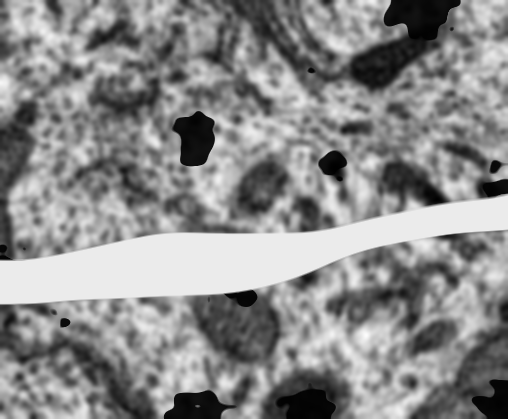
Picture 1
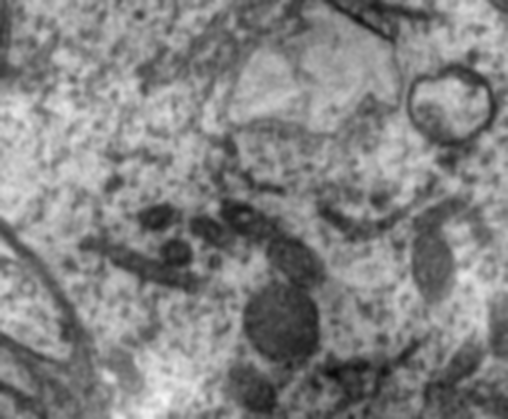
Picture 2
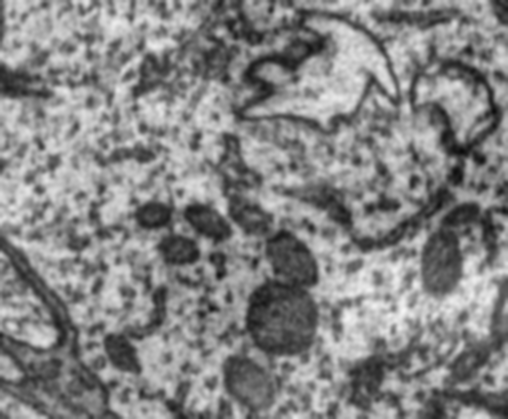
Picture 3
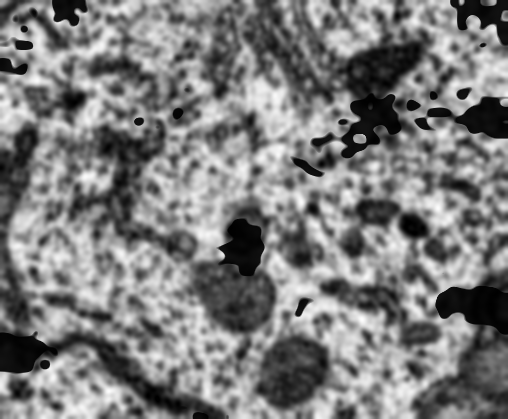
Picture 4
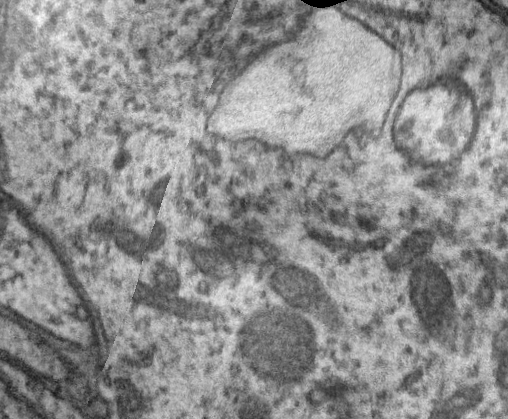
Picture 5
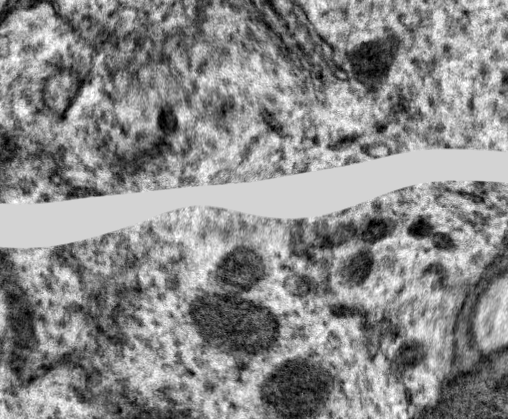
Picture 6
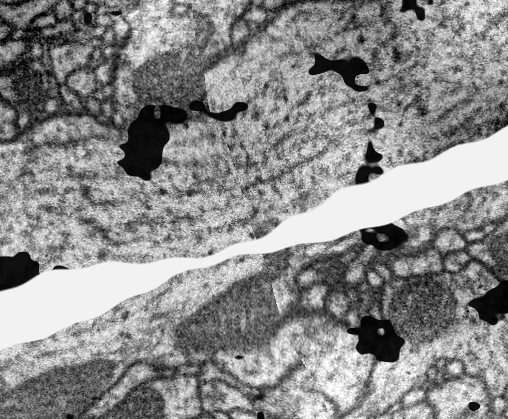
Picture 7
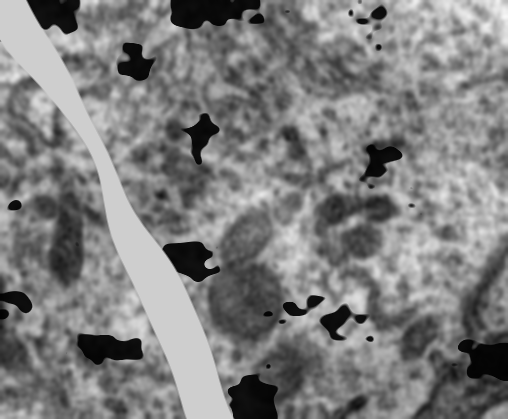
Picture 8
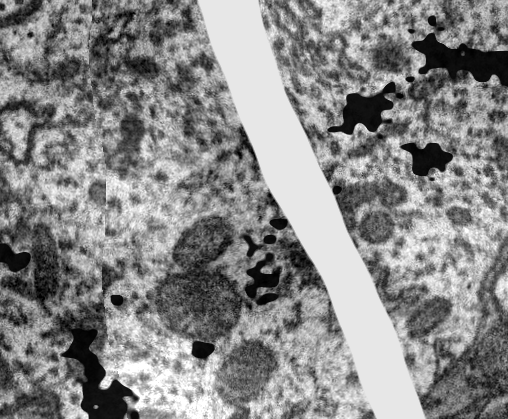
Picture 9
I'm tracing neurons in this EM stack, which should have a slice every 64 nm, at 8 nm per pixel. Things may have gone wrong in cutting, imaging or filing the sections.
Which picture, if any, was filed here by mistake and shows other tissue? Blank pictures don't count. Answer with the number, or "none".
7

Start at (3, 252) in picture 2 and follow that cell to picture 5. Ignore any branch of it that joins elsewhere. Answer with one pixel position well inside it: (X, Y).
(42, 293)

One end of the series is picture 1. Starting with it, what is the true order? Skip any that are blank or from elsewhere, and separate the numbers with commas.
1, 4, 6, 9, 8, 3, 2, 5

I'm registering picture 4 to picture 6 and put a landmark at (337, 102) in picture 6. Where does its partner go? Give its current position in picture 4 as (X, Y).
(326, 115)

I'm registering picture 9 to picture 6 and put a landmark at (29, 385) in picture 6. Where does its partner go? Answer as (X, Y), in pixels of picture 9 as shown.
(3, 414)

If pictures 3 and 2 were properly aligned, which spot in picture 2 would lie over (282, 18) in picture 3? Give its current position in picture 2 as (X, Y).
(289, 5)

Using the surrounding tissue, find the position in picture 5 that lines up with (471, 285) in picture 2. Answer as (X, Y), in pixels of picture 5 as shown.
(470, 311)

